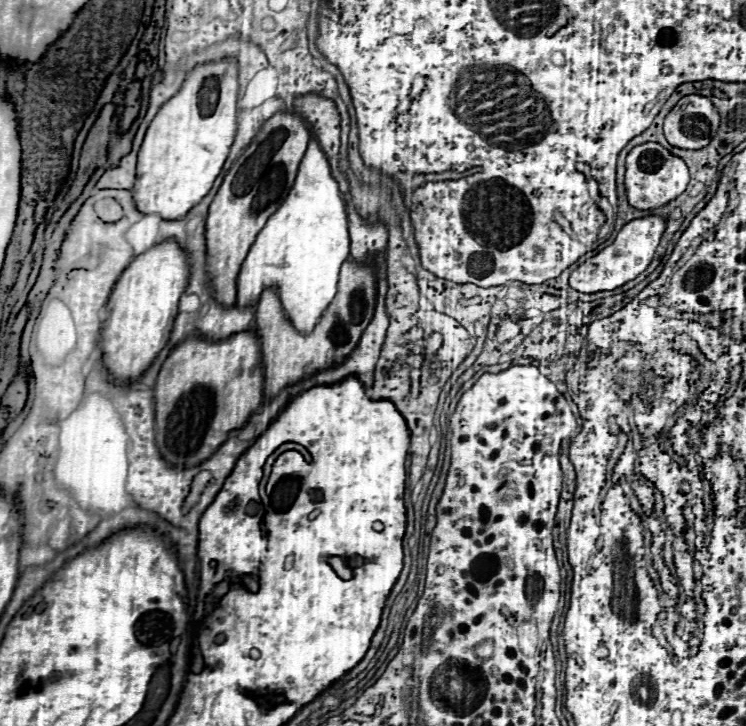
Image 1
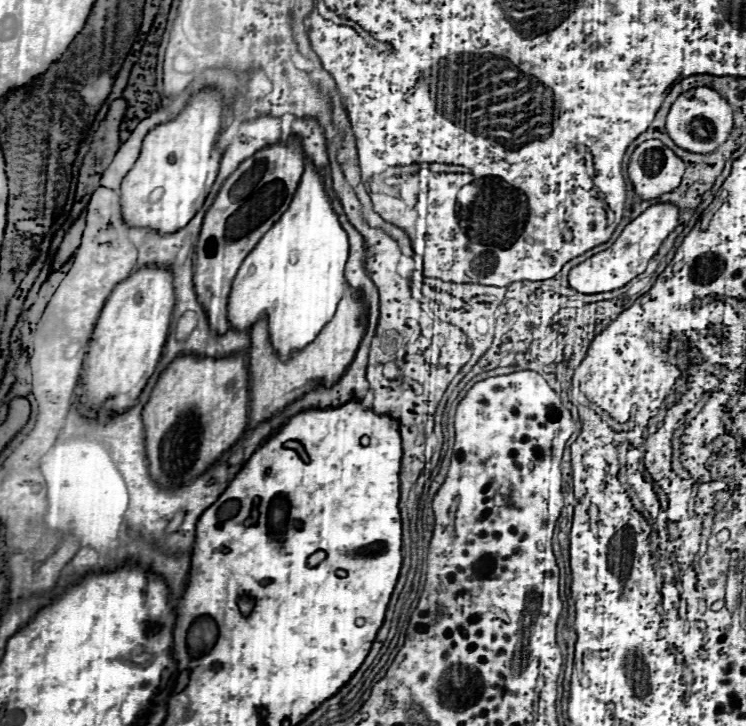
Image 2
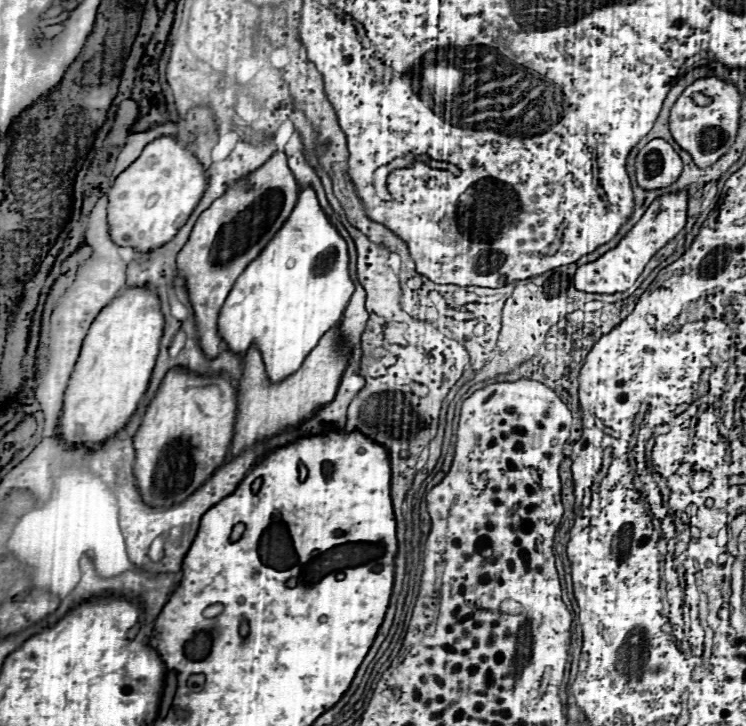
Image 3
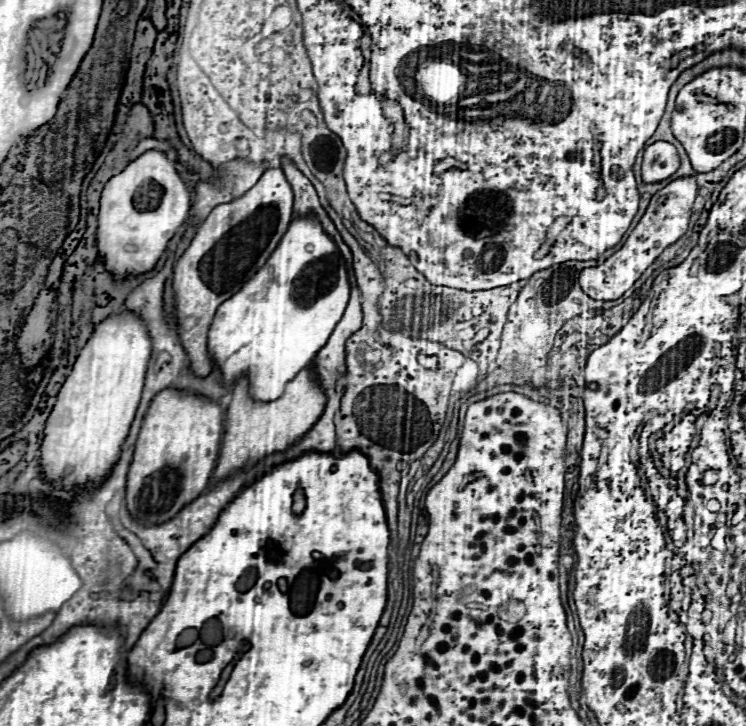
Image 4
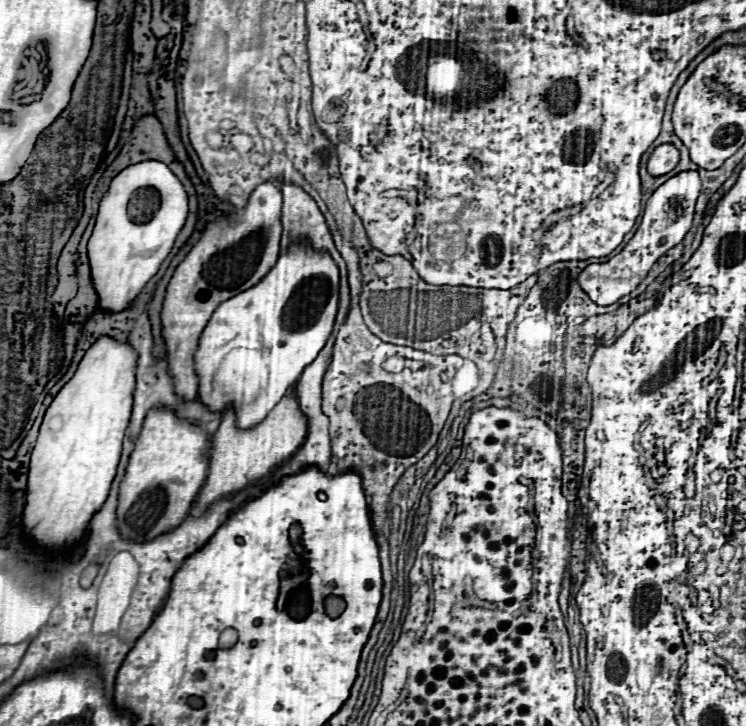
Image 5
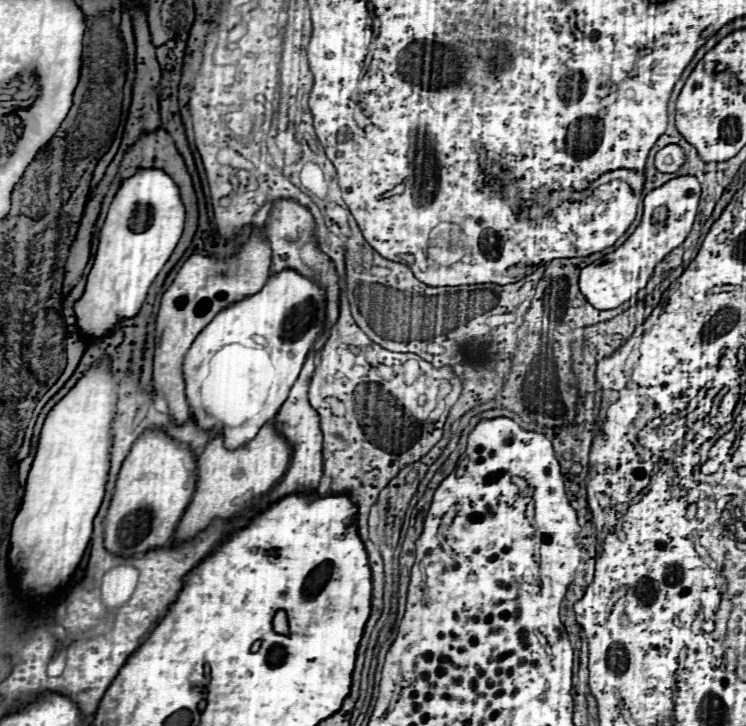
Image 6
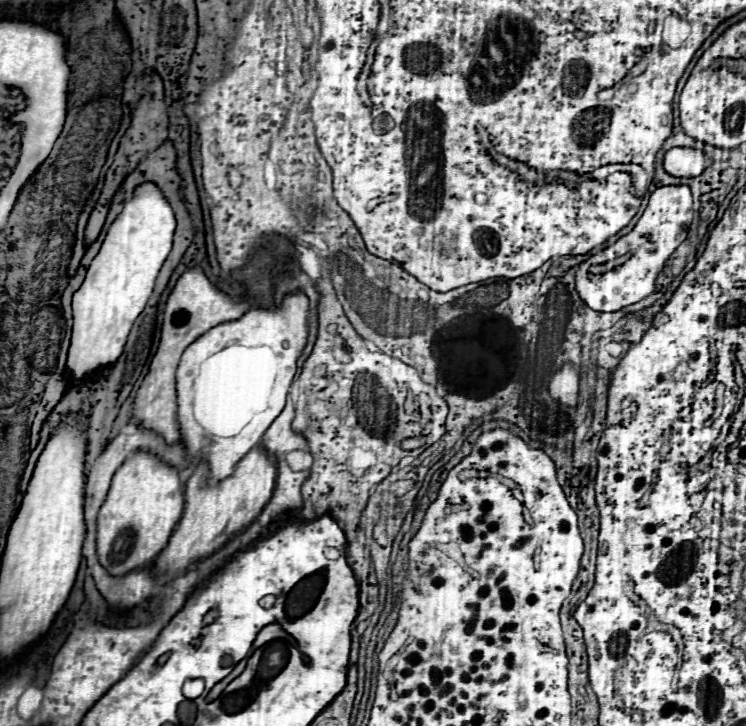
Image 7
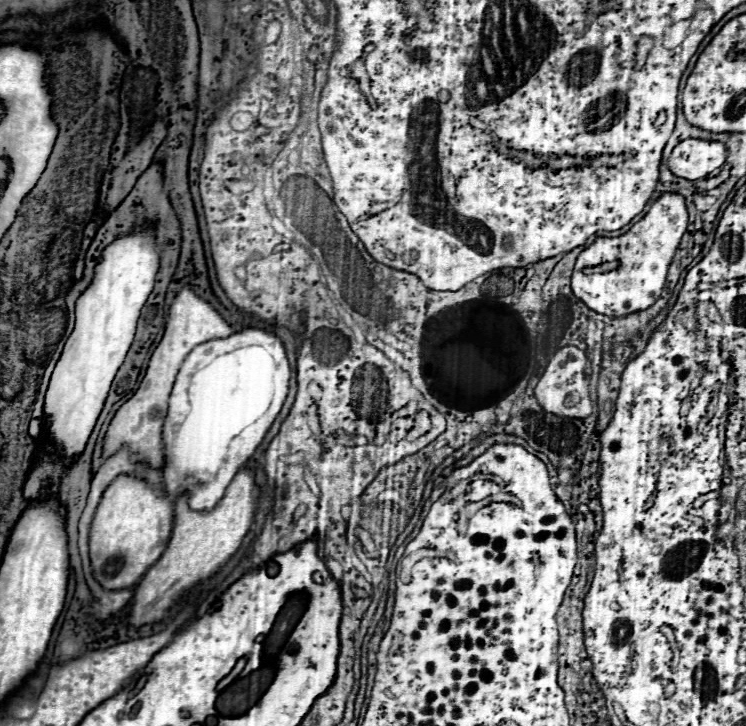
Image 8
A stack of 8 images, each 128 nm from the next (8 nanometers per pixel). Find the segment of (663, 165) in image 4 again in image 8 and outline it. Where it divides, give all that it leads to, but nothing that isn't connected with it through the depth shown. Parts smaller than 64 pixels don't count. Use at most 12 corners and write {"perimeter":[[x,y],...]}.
{"perimeter":[[686,138],[670,154],[672,174],[706,178],[728,158],[718,140]]}

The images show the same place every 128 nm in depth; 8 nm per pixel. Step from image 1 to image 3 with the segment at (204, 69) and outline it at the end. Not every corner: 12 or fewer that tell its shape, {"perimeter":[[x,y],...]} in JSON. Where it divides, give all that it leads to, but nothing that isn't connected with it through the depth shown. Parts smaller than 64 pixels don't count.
{"perimeter":[[156,138],[108,192],[108,230],[148,254],[176,236],[206,172]]}

